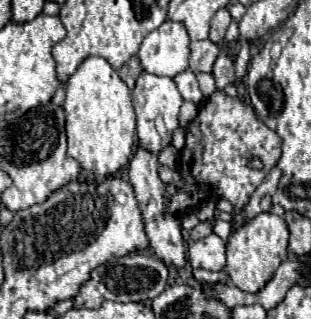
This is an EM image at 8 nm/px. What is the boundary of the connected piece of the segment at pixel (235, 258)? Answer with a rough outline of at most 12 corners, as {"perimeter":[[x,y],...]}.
{"perimeter":[[260,213],[234,229],[224,271],[260,291],[288,257],[288,227]]}

